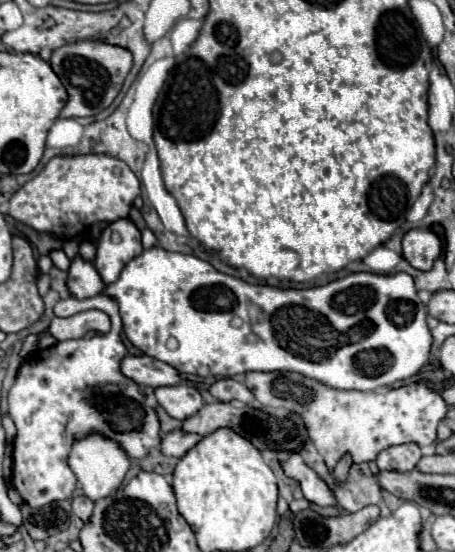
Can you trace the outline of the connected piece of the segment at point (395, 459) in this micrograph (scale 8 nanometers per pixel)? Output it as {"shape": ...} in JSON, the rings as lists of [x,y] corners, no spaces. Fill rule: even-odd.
{"shape":[[[398,444],[398,446],[390,446],[384,448],[378,458],[376,464],[380,470],[400,470],[400,472],[408,472],[416,466],[416,462],[422,458],[422,450],[418,448],[418,444]]]}

